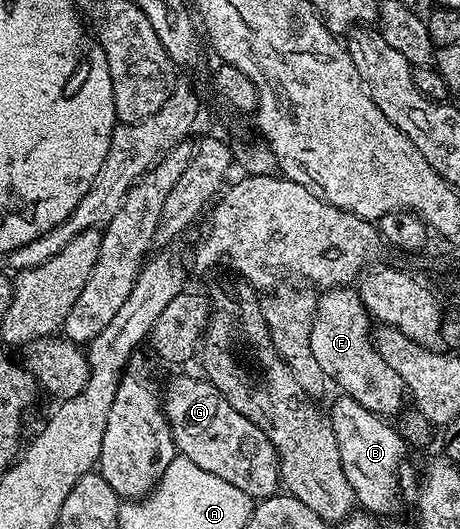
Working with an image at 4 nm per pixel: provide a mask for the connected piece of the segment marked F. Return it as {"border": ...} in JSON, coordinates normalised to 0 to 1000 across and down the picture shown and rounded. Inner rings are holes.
{"border":[[[761,541],[728,543],[702,550],[689,565],[685,586],[685,612],[676,622],[674,658],[683,671],[683,681],[700,699],[704,711],[715,718],[726,718],[746,743],[778,758],[800,777],[828,786],[852,786],[872,777],[876,756],[883,756],[878,720],[865,703],[857,703],[848,688],[822,671],[815,658],[813,631],[809,626],[809,605],[800,586],[785,571],[783,554]]]}

